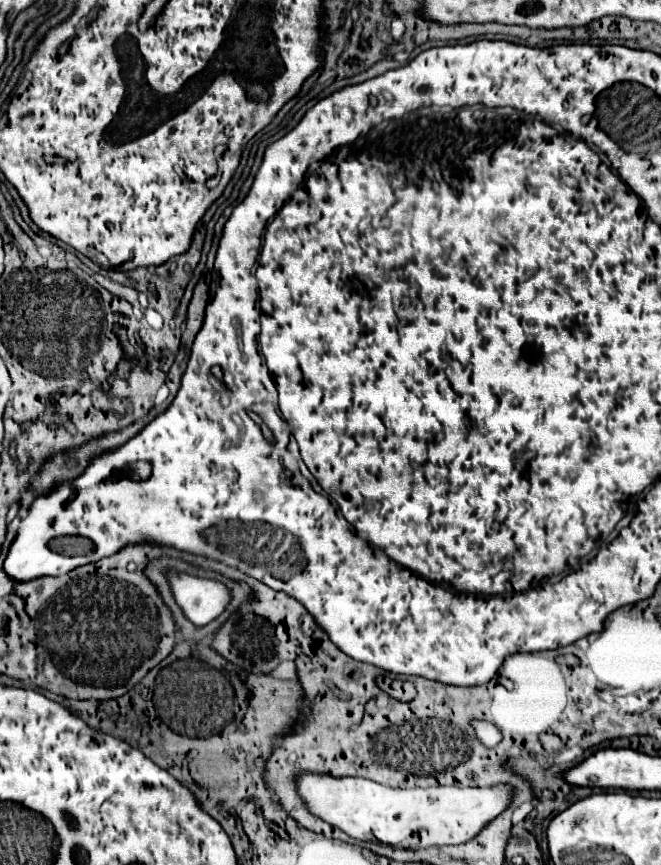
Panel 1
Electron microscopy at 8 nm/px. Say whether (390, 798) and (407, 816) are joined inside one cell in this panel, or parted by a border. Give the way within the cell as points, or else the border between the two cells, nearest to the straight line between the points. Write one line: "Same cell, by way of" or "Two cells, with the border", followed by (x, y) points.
Same cell, by way of (407, 815)

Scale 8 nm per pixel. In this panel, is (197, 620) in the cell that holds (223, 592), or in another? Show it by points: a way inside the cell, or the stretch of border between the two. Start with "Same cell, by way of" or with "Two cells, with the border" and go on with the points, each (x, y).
Same cell, by way of (210, 606)

